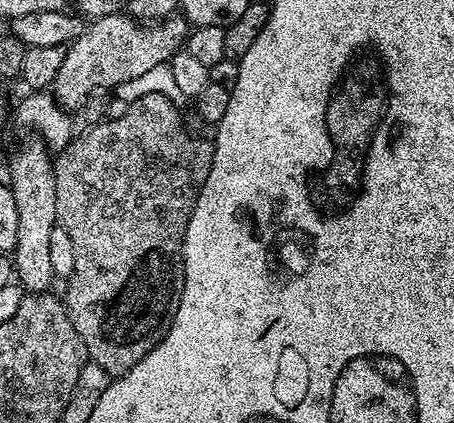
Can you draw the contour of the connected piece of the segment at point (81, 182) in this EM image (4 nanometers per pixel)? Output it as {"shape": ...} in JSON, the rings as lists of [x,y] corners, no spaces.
{"shape":[[[159,93],[145,94],[139,100],[127,103],[119,116],[98,124],[87,130],[83,136],[75,135],[70,144],[62,152],[53,157],[54,177],[56,178],[56,214],[58,223],[68,230],[68,238],[72,238],[72,250],[76,257],[76,267],[72,269],[68,283],[65,285],[64,303],[66,312],[70,315],[72,326],[76,326],[76,334],[86,344],[87,357],[93,363],[99,364],[112,378],[123,376],[144,354],[154,347],[168,334],[172,322],[176,318],[176,310],[182,301],[184,290],[184,238],[188,230],[188,222],[192,218],[192,210],[196,206],[196,198],[200,198],[200,190],[208,178],[208,170],[212,170],[212,154],[214,145],[209,139],[201,140],[198,136],[189,136],[182,125],[182,116],[178,113],[177,103]]]}

